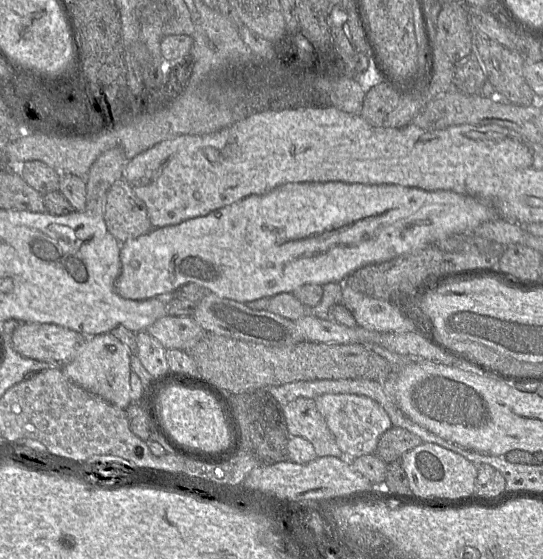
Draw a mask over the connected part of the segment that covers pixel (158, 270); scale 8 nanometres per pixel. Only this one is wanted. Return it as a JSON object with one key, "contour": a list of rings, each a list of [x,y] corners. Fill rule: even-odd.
{"contour":[[[337,181],[286,183],[265,194],[250,195],[206,216],[192,218],[176,225],[152,228],[142,236],[121,243],[121,271],[115,281],[115,290],[122,298],[143,301],[169,294],[187,283],[195,283],[221,298],[246,303],[280,293],[293,293],[305,284],[343,283],[351,274],[362,267],[421,251],[452,234],[472,233],[481,224],[495,219],[498,219],[498,213],[489,204],[451,190],[425,190],[393,184],[343,183]]]}

